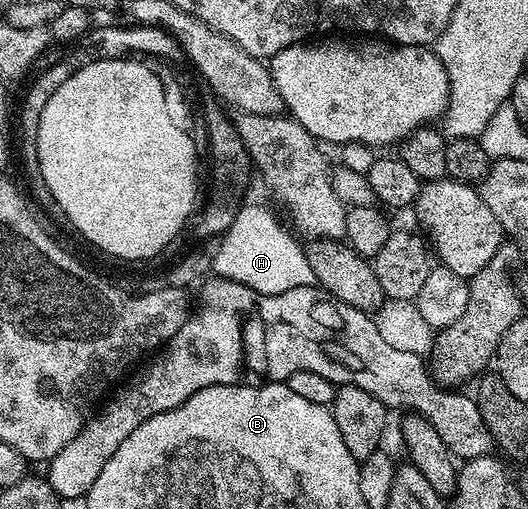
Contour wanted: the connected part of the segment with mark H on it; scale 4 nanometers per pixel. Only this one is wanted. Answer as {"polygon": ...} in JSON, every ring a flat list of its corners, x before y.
{"polygon":[[245,204,239,207,234,220,229,221,225,229,226,237,219,243,213,258,213,271,223,280,235,280,260,294,284,294,288,290,296,290,300,286,314,284,314,271,306,257,306,249,294,241,295,233,285,228,262,204]]}

